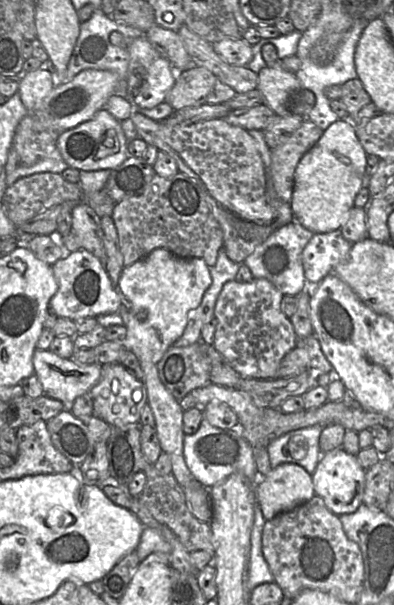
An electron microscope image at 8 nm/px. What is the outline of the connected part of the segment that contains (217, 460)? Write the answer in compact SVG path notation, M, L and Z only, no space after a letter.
M203 418L197 432L184 436L183 454L191 474L208 489L233 473L242 475L254 489L260 480L255 463L255 449L243 437L240 428L220 429Z

